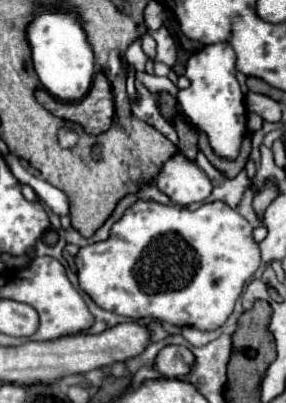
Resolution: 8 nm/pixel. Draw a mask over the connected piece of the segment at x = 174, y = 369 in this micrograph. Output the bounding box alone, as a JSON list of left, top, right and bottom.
[154,346,196,376]

